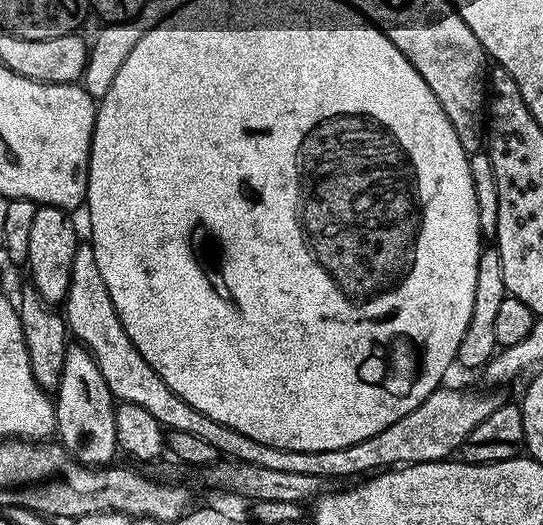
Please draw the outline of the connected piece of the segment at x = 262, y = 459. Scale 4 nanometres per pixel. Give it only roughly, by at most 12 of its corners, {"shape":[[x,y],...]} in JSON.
{"shape":[[91,243],[62,305],[117,401],[266,470],[332,482],[463,449],[497,397],[441,386],[342,450],[282,450],[178,398],[126,334]]}

